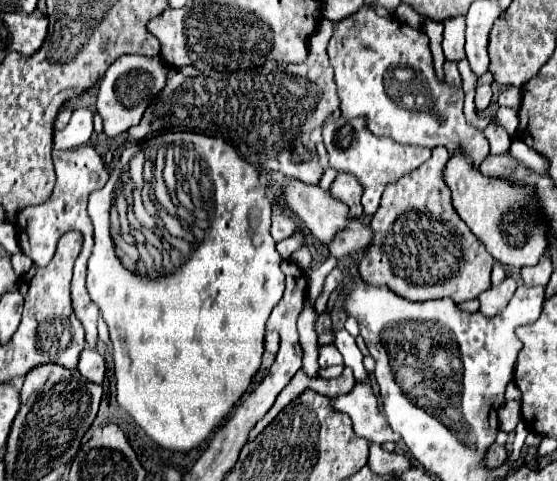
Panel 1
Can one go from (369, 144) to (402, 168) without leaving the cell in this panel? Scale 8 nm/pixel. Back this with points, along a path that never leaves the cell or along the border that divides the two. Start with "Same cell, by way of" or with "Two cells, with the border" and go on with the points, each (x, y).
Same cell, by way of (379, 159)

